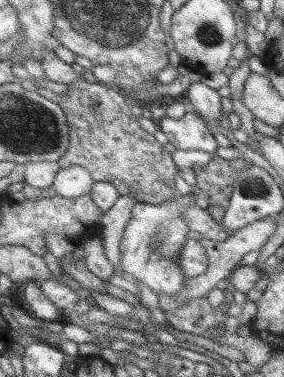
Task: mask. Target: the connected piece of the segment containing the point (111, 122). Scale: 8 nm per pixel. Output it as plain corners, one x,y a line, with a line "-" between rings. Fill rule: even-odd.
81,75
78,82
68,85
66,94
59,94
58,103
66,111
67,120
71,127
71,143
65,156
59,161
63,168
72,165
86,167
97,182
106,181
114,184
118,192
123,196
131,196
140,204
149,203
159,205
176,197
174,184
178,167
171,158
171,152
167,152
162,144
159,144
151,133
147,133
137,119
131,115
129,105
125,103
125,97
119,91
113,91
113,87
103,84
91,83

